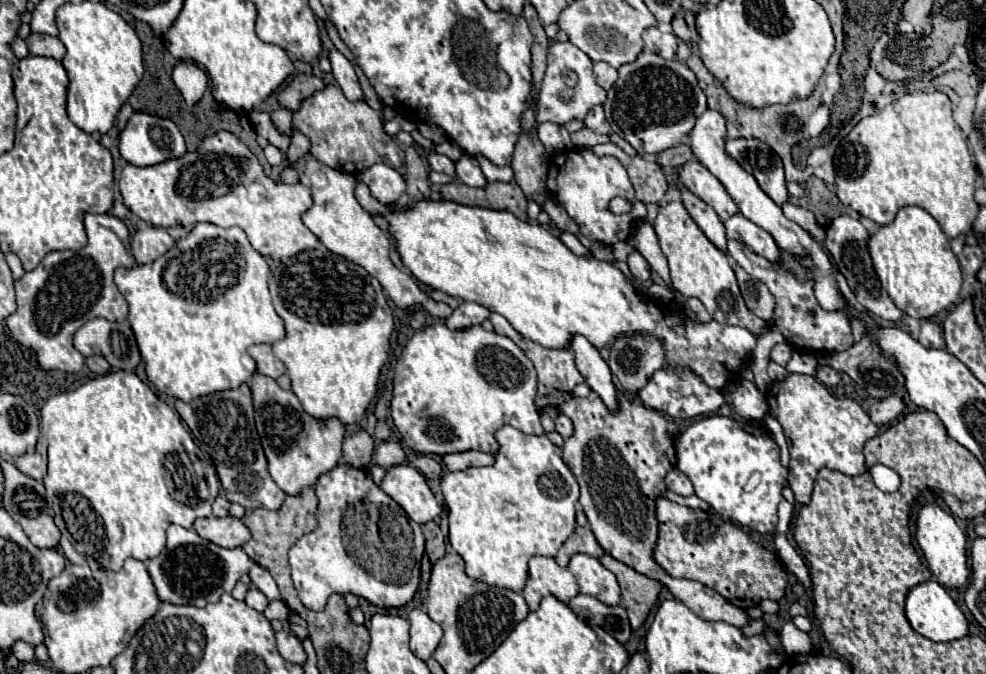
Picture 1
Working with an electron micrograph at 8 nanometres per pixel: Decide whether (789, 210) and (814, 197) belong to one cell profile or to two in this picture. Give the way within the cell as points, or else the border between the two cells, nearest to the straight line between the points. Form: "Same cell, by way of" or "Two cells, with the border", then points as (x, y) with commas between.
Two cells, with the border (788, 202), (794, 206), (810, 210), (815, 215), (817, 224), (825, 229)

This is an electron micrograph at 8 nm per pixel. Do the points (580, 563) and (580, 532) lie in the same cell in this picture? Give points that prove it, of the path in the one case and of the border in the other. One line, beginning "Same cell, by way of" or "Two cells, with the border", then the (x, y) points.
Two cells, with the border (568, 567), (571, 558), (575, 554), (588, 554), (589, 556), (592, 556), (592, 558), (599, 559)

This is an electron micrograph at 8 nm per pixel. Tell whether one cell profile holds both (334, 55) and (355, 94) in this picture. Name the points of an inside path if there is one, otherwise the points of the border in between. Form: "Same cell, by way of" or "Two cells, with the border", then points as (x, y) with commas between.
Same cell, by way of (344, 82)

